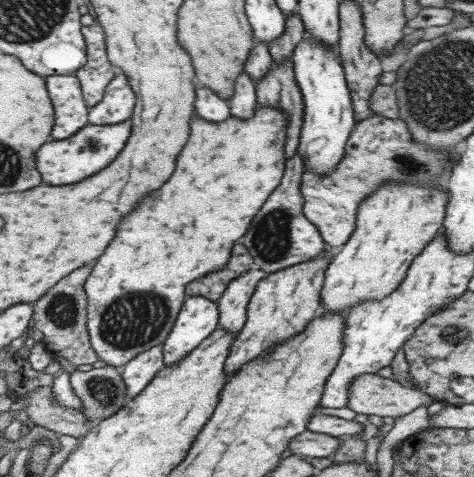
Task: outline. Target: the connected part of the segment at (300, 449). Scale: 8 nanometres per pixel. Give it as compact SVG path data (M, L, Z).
M305 431L297 434L287 442L291 455L296 457L306 456L311 458L330 458L339 446L339 438L329 434Z

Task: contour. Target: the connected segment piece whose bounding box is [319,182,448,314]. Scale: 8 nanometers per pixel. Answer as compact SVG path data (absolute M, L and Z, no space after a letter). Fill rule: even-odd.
M389 182L387 186L381 186L373 196L365 198L355 212L355 225L351 236L347 242L334 251L334 256L325 267L325 276L319 293L320 312L343 312L359 302L365 300L381 300L387 294L391 294L399 282L405 278L406 270L411 264L411 260L429 244L435 234L442 227L445 214L445 203L447 203L448 192L446 190L425 190L425 188L415 188L413 185L393 184Z

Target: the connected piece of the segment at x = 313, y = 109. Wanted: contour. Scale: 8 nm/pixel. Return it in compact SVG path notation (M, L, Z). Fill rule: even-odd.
M303 30L303 38L293 48L291 60L295 84L301 92L304 106L297 154L303 160L302 166L323 176L333 172L337 162L343 158L345 142L355 124L350 94L339 59L339 48L319 44L307 30Z

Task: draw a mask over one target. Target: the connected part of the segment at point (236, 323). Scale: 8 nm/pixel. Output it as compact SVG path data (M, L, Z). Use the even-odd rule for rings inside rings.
M251 268L231 280L216 300L218 326L221 331L235 337L243 327L247 303L254 291L254 286L265 274L257 268Z

